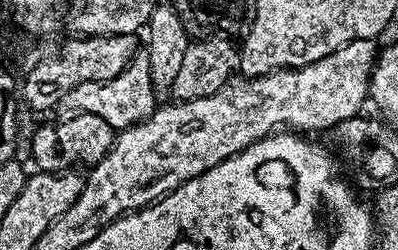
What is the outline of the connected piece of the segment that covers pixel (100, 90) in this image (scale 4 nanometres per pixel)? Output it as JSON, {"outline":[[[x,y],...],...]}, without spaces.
{"outline":[[[146,51],[136,52],[135,58],[113,79],[104,81],[86,81],[69,92],[62,94],[57,106],[63,115],[88,113],[101,115],[105,123],[109,123],[117,131],[128,129],[131,125],[141,123],[155,114],[157,108],[157,94],[153,87],[153,75],[149,71],[149,55]]]}

